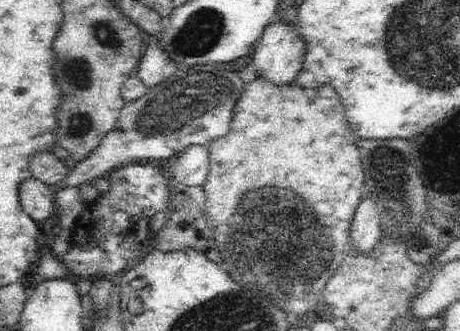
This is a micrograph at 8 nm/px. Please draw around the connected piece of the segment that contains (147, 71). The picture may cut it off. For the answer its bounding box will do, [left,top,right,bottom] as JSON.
[137,35,178,88]

